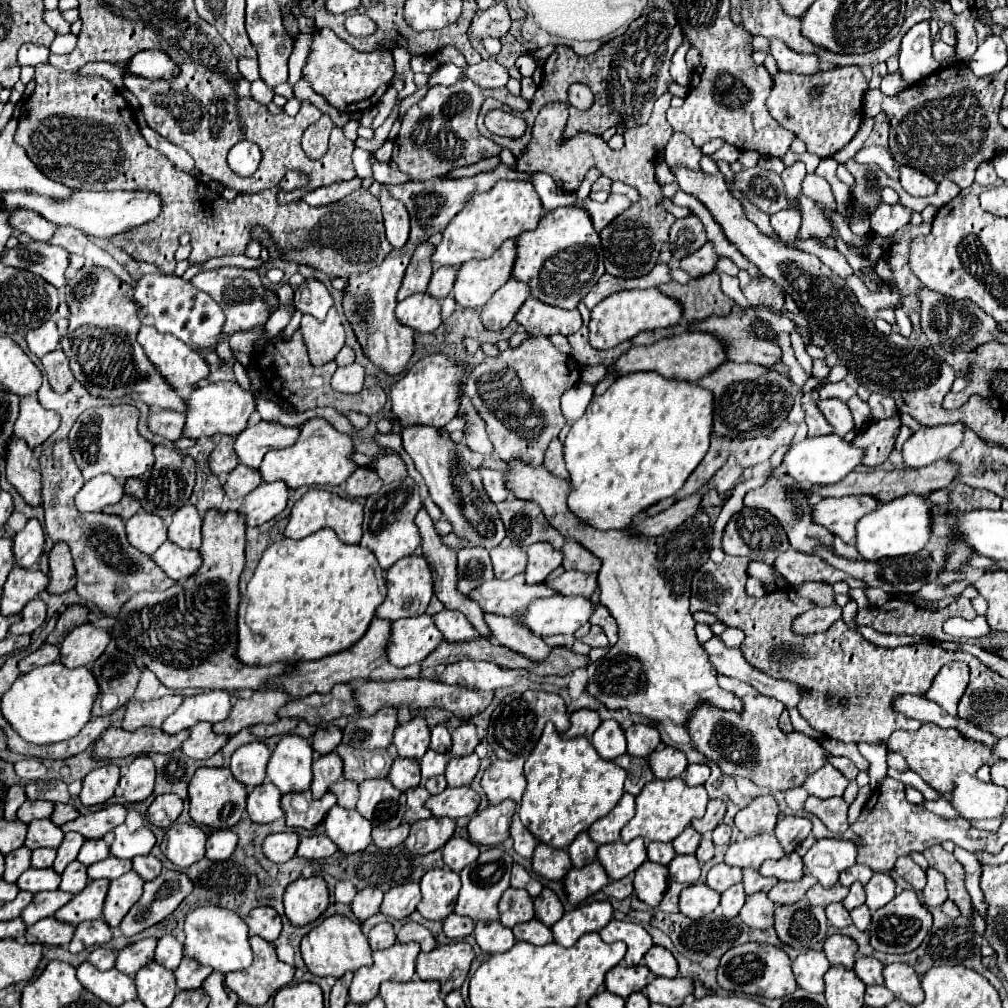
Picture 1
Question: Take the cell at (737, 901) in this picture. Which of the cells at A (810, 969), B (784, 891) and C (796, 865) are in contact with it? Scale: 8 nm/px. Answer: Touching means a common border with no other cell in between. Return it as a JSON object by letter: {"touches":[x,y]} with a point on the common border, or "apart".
{"A":"apart","B":"apart","C":"apart"}

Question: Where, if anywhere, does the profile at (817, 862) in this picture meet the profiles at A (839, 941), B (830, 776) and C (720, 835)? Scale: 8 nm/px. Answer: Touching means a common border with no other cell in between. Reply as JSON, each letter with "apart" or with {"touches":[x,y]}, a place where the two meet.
{"A":"apart","B":"apart","C":"apart"}

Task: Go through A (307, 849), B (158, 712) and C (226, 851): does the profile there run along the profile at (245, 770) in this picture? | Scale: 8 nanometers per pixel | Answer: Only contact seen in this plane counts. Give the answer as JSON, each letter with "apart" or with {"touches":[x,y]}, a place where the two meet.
{"A":"apart","B":"apart","C":"apart"}

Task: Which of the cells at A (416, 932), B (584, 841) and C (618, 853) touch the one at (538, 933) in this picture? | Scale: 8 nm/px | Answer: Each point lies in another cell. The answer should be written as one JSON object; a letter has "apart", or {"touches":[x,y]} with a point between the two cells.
{"A":"apart","B":"apart","C":"apart"}

